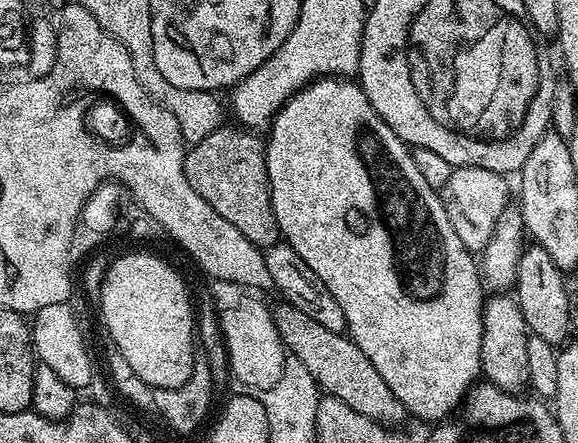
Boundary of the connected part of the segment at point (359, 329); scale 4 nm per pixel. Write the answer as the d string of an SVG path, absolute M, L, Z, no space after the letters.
M341 76L332 78L318 78L304 86L297 94L292 94L281 106L281 111L273 118L271 125L268 127L267 141L265 142L265 159L267 160L267 176L269 177L269 191L271 192L271 204L275 212L275 220L281 229L281 238L289 244L303 258L304 263L315 272L316 276L327 286L327 290L331 292L331 296L335 300L339 300L339 308L343 308L343 316L345 317L345 325L347 333L353 339L354 344L363 352L363 356L367 356L367 360L371 360L371 364L375 364L375 372L379 372L379 376L383 376L387 388L391 388L391 392L395 392L395 400L399 400L399 404L403 404L406 415L417 418L422 418L428 424L437 424L442 420L448 419L460 407L464 397L469 392L470 386L478 381L481 374L481 341L483 340L483 316L482 310L485 309L487 301L486 295L481 295L483 291L483 279L474 255L467 249L463 240L459 240L459 236L455 236L455 228L451 228L451 220L447 220L447 212L441 203L441 196L438 191L431 188L431 184L427 184L427 180L423 180L419 168L415 168L415 160L411 153L410 147L405 145L403 139L395 136L395 132L384 120L379 116L379 112L375 112L375 108L371 108L371 104L367 100L367 96L361 91L360 85L356 81L346 80Z

